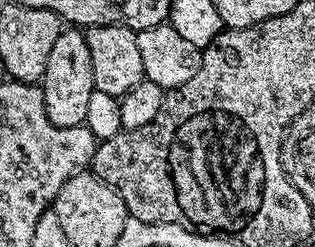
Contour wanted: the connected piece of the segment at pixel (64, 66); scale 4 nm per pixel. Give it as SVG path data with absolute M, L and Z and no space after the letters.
M65 27L50 49L50 59L46 62L46 74L42 81L44 105L50 122L59 128L79 128L85 123L86 110L89 109L90 96L96 90L94 86L94 66L90 66L90 46L86 46L84 32L79 27Z

